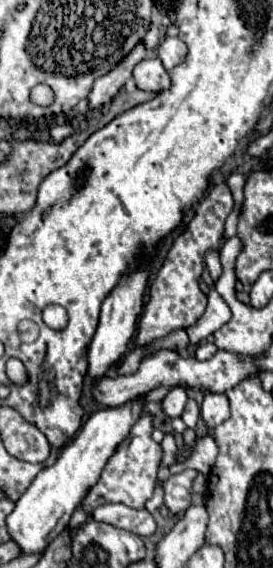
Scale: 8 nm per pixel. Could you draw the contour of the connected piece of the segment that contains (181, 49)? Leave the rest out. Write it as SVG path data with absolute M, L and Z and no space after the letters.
M164 38L164 42L158 46L158 58L166 70L172 70L186 58L186 44L180 38Z

